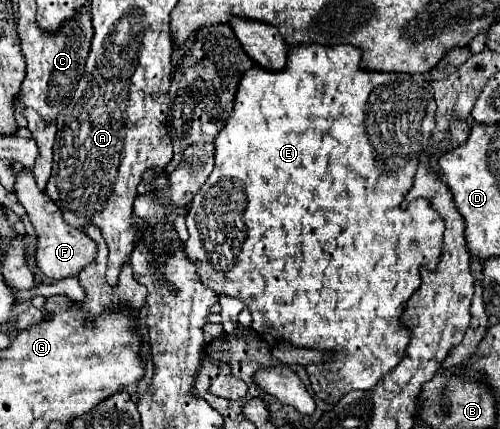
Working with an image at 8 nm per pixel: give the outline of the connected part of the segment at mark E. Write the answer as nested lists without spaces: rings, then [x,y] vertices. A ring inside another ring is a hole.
[[[300,45],[288,51],[288,63],[282,71],[264,71],[254,65],[244,73],[236,99],[232,117],[226,121],[224,131],[218,133],[216,145],[216,163],[214,171],[194,197],[190,205],[190,213],[186,217],[186,227],[190,239],[184,245],[186,255],[198,263],[200,281],[212,287],[218,295],[236,297],[246,303],[252,313],[252,329],[262,335],[272,335],[278,341],[288,341],[294,347],[304,349],[322,349],[330,353],[328,363],[310,365],[312,371],[306,371],[310,377],[312,391],[322,399],[336,403],[336,397],[352,389],[372,389],[386,373],[390,373],[402,359],[404,349],[410,341],[408,329],[400,327],[400,317],[406,309],[408,299],[420,289],[422,277],[420,267],[436,269],[440,261],[442,233],[444,221],[436,211],[432,211],[426,199],[416,199],[408,205],[408,209],[400,209],[412,179],[418,169],[420,155],[428,149],[430,137],[434,133],[434,113],[436,103],[432,95],[432,85],[422,75],[406,75],[406,73],[370,73],[358,67],[360,49],[352,45],[338,47],[322,47],[322,45]],[[240,221],[246,227],[246,235],[240,235]]]

